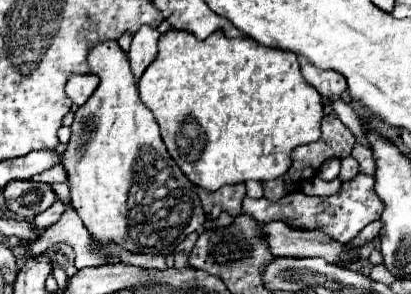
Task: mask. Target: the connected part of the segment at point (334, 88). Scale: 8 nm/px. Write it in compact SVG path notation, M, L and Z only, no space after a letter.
M298 55L298 61L300 61L300 67L302 67L302 75L304 79L318 89L318 93L324 97L324 99L330 99L330 97L338 97L344 93L346 89L346 79L338 73L338 71L326 71L326 69L318 69L314 67L306 57Z

